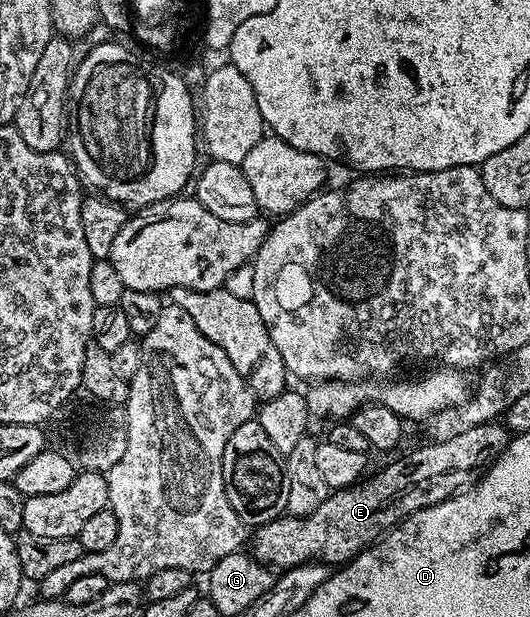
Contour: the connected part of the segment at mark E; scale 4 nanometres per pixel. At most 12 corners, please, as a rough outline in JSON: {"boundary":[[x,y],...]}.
{"boundary":[[473,425],[254,528],[272,569],[342,565],[472,486],[507,448]]}

